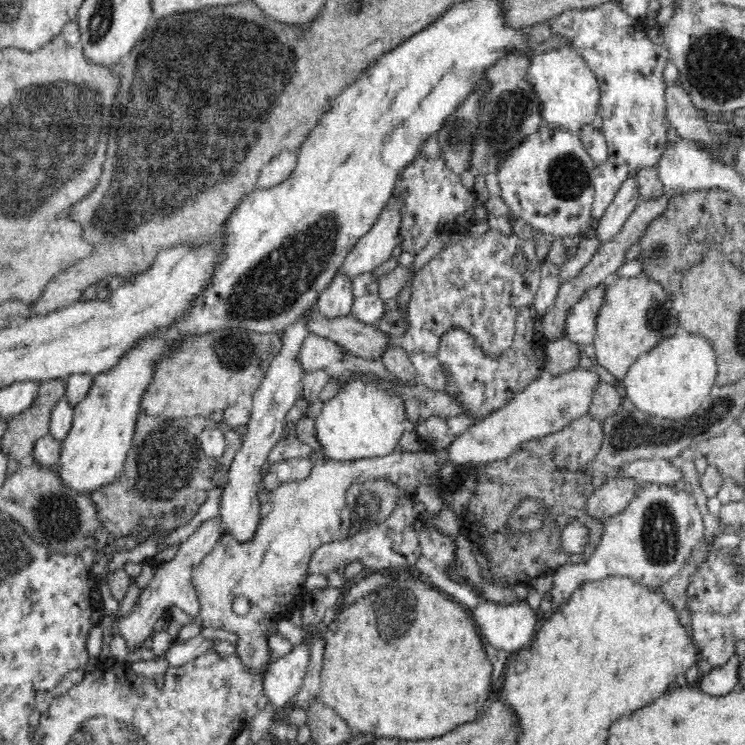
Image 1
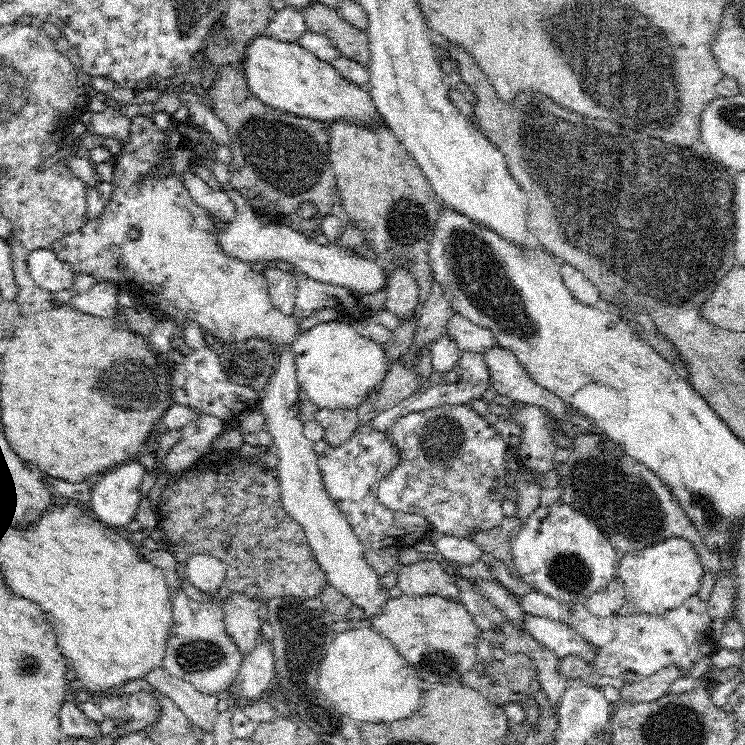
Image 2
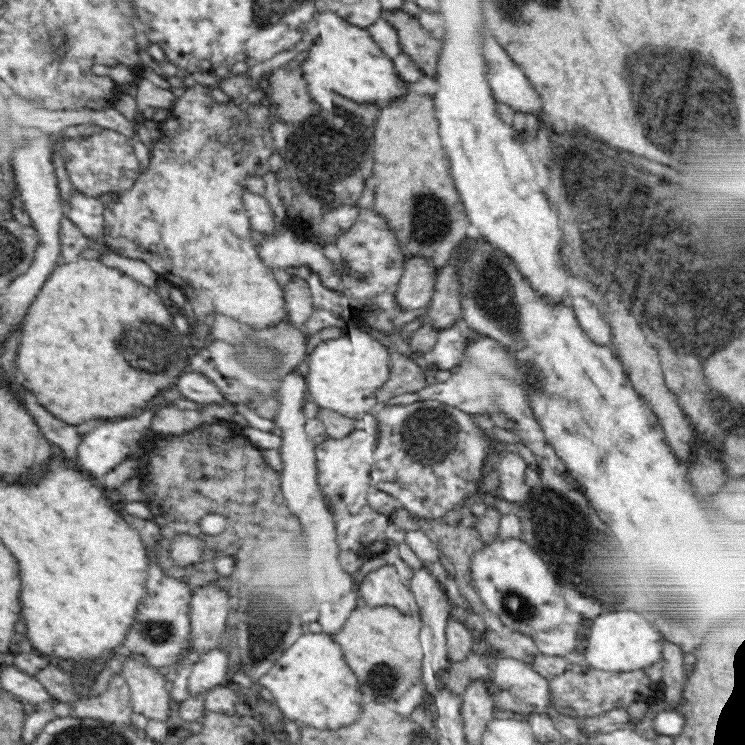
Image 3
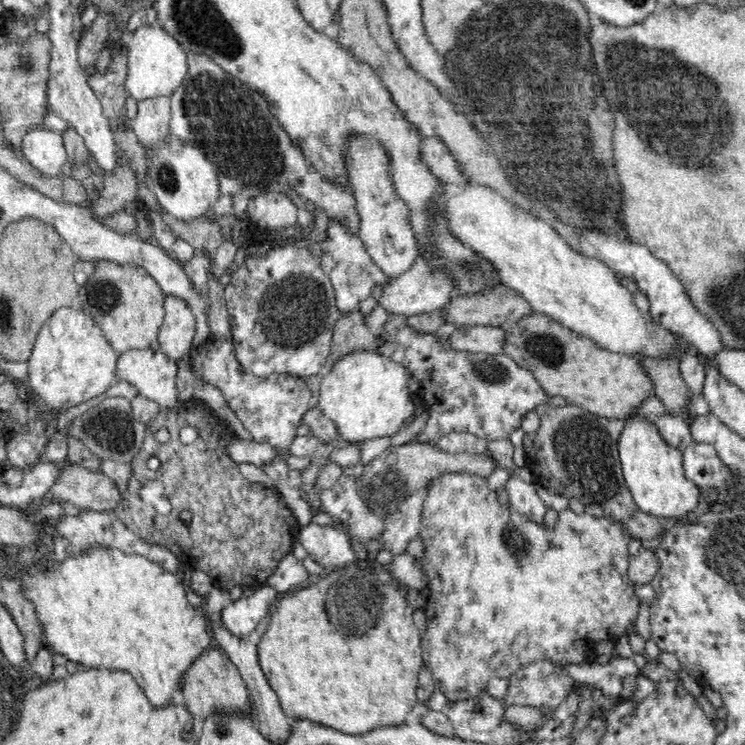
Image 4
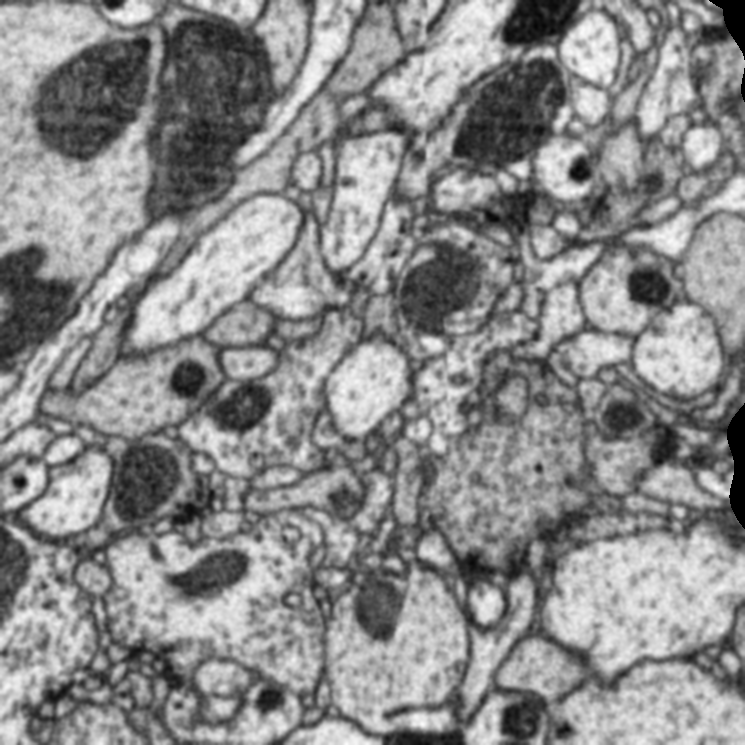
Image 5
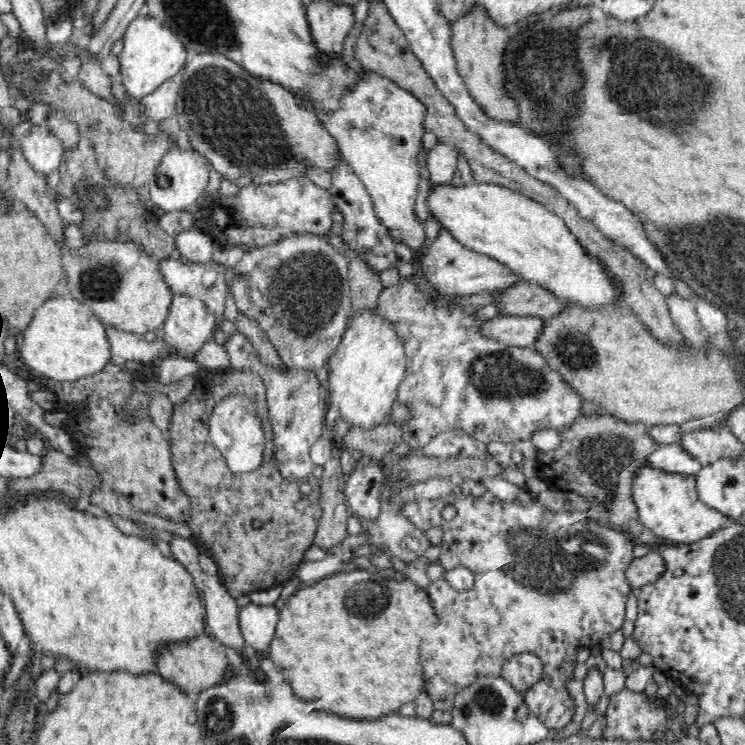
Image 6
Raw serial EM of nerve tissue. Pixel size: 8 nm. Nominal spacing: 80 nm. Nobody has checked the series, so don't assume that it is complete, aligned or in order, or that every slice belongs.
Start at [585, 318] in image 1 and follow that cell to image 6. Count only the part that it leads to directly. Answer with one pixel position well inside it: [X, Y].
[189, 322]

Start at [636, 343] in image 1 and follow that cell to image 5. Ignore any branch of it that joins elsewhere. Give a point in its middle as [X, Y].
[619, 296]

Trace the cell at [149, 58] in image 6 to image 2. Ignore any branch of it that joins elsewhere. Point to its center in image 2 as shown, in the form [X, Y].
[662, 578]

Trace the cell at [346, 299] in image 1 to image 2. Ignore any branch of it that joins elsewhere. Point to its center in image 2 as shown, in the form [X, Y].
[474, 339]

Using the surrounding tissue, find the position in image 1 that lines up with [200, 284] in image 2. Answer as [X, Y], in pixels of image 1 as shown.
[287, 542]

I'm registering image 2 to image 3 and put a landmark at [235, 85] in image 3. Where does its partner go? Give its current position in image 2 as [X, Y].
[173, 96]

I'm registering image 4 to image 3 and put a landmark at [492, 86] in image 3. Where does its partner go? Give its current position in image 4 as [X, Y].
[665, 313]

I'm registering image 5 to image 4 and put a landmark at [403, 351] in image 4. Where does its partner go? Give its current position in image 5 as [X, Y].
[328, 362]

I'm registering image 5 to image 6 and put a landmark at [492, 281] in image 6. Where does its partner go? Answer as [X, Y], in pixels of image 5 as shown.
[261, 303]

